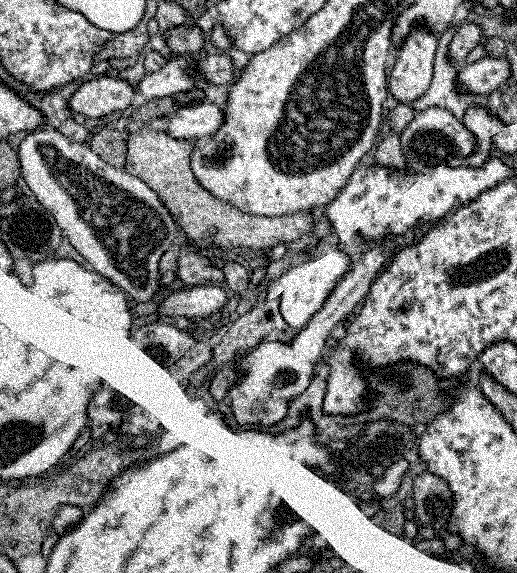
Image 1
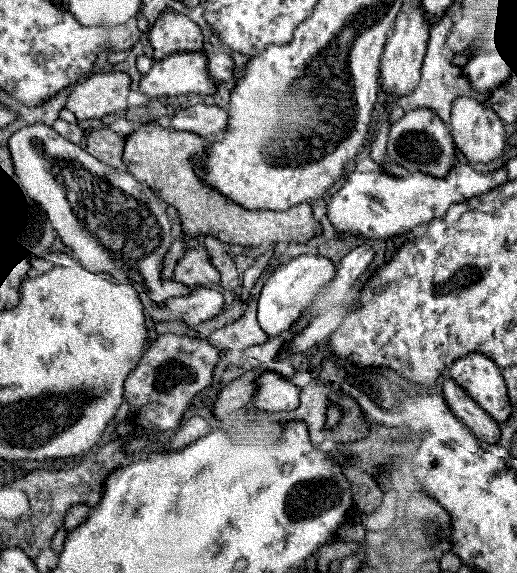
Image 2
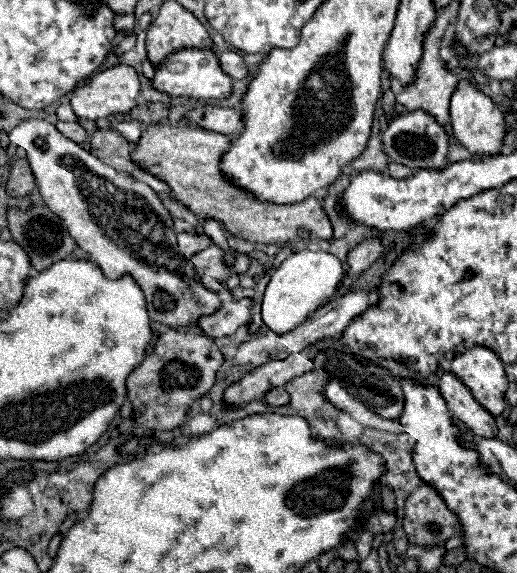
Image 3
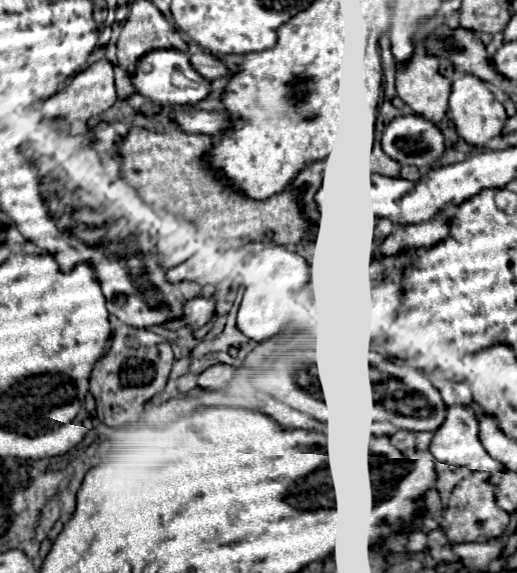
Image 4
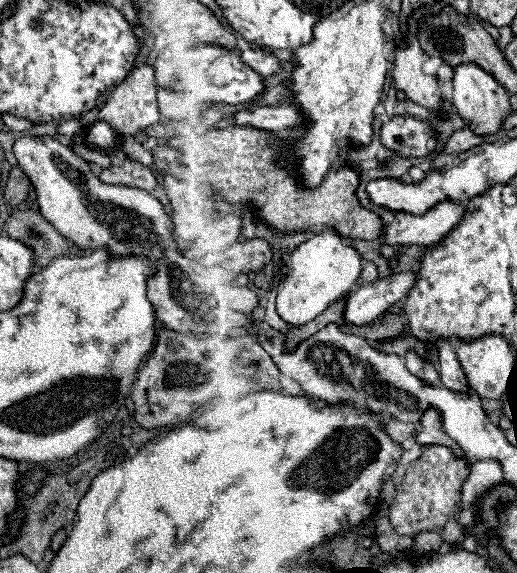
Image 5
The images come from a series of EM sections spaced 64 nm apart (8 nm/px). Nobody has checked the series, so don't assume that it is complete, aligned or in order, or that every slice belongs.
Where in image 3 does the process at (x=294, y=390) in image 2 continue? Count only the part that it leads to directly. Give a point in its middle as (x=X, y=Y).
(x=275, y=398)

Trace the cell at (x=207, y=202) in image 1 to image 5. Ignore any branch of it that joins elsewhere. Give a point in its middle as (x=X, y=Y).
(x=241, y=163)

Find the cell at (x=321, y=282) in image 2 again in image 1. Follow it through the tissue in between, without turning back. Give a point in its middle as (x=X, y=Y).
(x=305, y=291)

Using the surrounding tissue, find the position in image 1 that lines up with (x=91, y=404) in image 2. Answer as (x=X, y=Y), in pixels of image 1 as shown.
(x=58, y=424)

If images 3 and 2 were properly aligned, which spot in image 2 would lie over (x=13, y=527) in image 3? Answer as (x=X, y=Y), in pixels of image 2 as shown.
(x=15, y=526)

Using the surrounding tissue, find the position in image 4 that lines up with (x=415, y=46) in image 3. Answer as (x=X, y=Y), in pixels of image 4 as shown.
(x=416, y=47)

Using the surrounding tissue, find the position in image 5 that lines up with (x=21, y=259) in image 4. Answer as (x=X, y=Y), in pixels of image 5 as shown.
(x=63, y=265)

